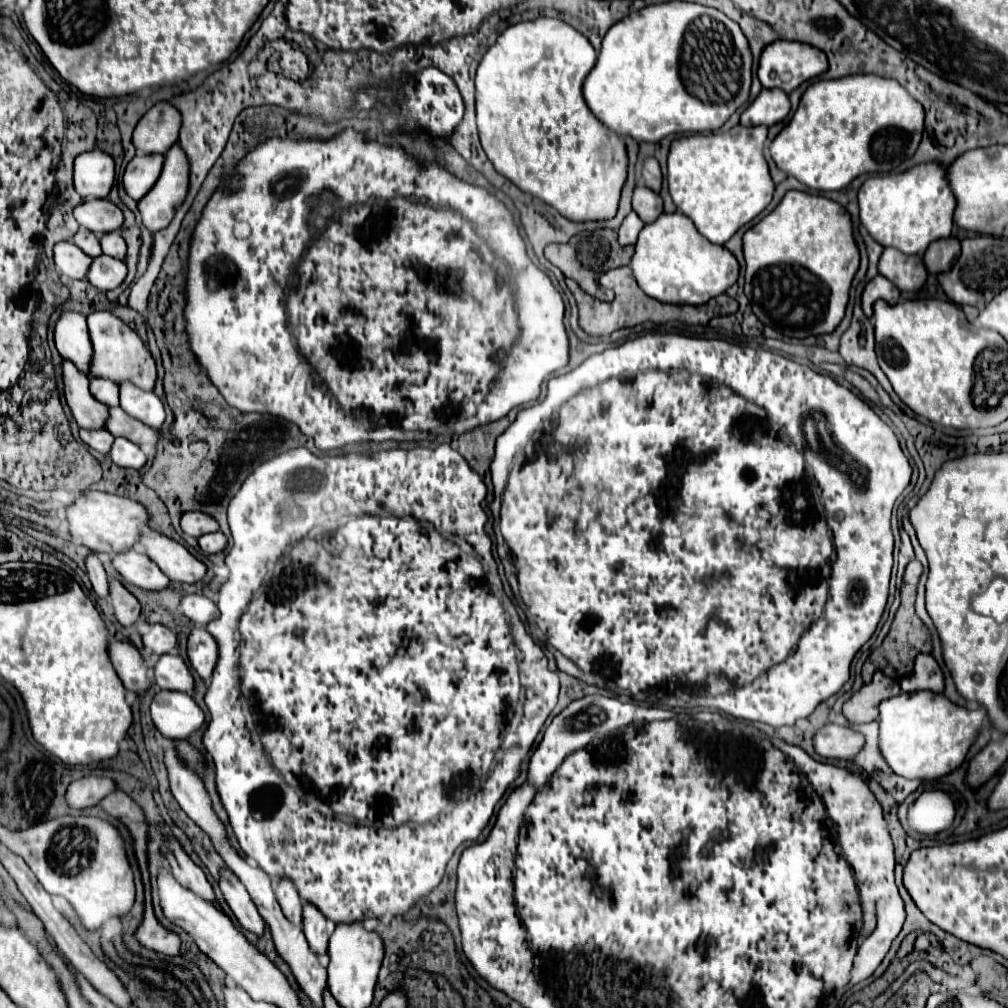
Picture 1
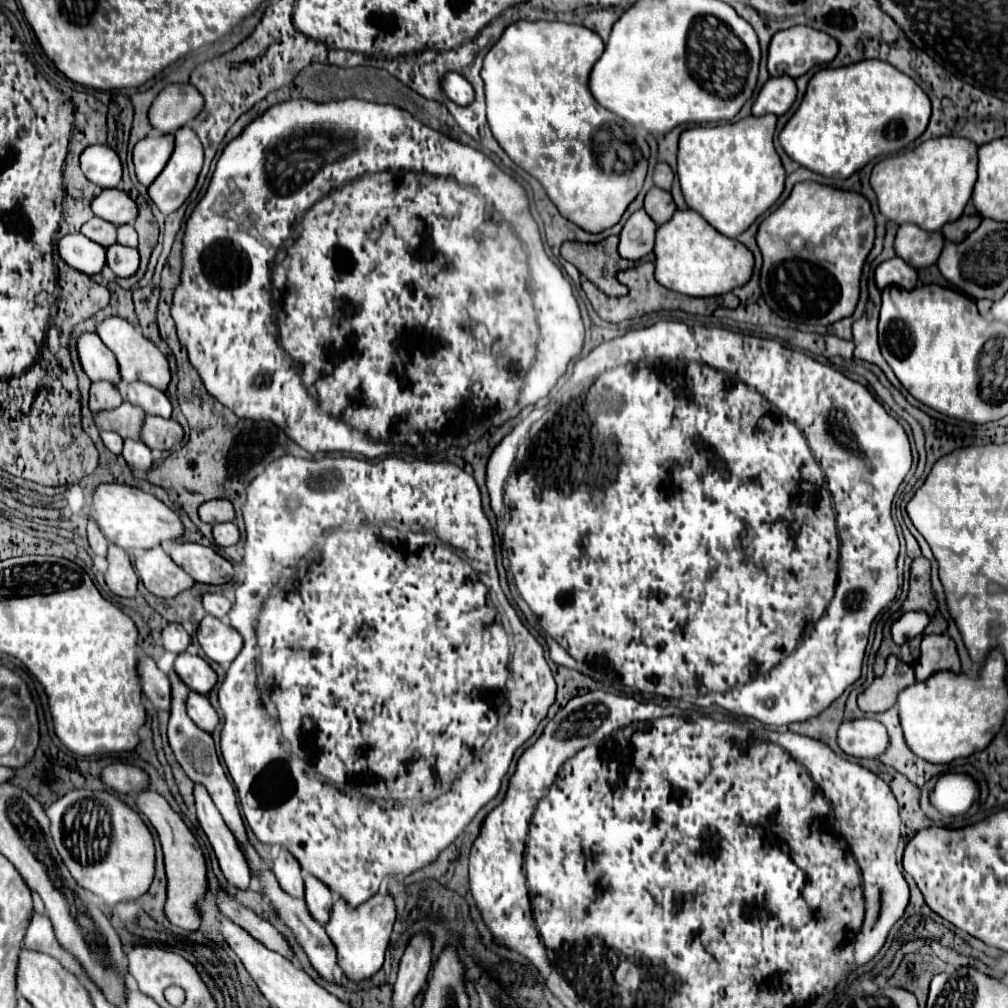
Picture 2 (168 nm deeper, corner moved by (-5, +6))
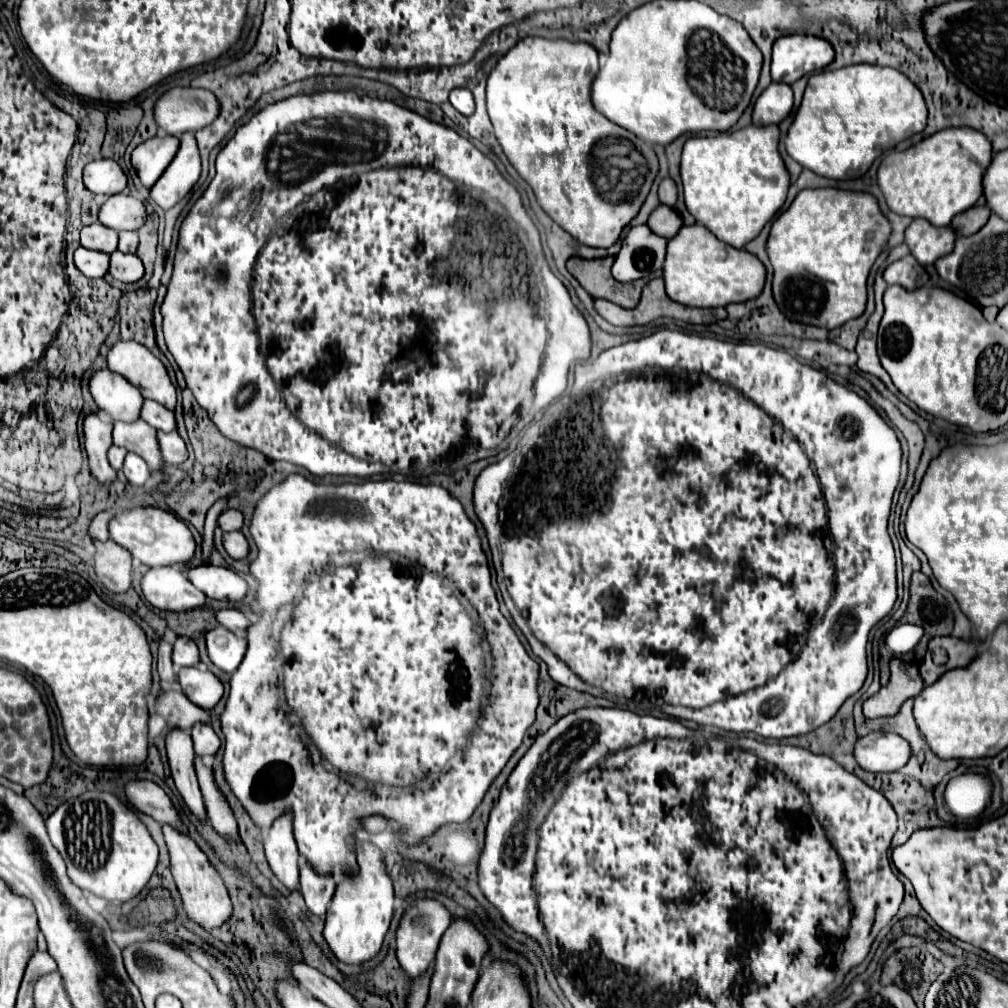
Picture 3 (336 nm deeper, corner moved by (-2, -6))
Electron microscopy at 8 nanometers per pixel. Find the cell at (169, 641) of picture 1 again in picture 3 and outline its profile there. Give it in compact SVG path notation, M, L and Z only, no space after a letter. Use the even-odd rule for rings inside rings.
M177 638L173 644L173 664L177 668L183 666L197 666L199 664L199 650L191 638Z

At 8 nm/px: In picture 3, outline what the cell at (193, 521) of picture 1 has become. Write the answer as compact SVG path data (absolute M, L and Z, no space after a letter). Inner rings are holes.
M223 510L221 516L219 516L219 520L217 520L217 526L223 532L241 530L241 526L243 526L243 514L239 510Z

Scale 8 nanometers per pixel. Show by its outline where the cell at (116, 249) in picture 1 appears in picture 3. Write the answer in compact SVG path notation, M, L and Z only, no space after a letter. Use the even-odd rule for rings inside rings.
M119 232L119 250L121 252L137 252L137 232Z

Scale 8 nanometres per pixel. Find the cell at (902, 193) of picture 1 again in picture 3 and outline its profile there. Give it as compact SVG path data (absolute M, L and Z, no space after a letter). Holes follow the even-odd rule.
M947 128L947 132L933 134L933 138L929 136L919 144L907 148L905 152L887 154L877 170L877 182L885 196L885 204L893 214L907 216L907 218L923 218L929 224L941 228L941 226L949 226L953 216L975 206L975 202L983 194L981 178L991 158L993 158L991 142L985 136L981 136L981 132L973 132L971 128L957 128L957 130Z

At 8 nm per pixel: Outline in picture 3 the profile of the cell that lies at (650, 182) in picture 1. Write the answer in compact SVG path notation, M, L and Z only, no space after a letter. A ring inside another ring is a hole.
M663 178L661 184L659 184L659 200L661 204L667 204L667 206L675 206L677 202L677 186L671 178Z

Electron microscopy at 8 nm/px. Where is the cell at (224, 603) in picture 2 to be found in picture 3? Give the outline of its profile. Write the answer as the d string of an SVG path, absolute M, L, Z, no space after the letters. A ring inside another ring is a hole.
M221 608L215 612L215 620L217 624L225 626L227 630L231 630L233 634L243 634L245 628L251 624L239 610L235 608Z

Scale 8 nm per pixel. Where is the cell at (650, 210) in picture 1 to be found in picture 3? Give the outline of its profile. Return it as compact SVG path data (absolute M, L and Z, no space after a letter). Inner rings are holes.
M659 204L659 206L651 212L647 224L649 224L649 228L651 228L655 234L659 234L659 236L663 236L663 238L673 238L673 236L679 232L679 228L683 226L683 220L681 220L681 216L679 216L671 206Z

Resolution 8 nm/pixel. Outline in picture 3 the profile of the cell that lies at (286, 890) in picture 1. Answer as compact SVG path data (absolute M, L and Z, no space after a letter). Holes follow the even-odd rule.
M281 816L273 828L265 834L265 854L267 862L277 876L277 880L289 890L299 890L299 852L293 838L291 816Z

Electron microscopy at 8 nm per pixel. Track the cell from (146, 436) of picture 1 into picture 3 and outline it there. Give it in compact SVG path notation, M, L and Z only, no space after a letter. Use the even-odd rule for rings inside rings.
M173 430L173 432L157 432L157 442L159 442L159 450L161 456L167 464L179 466L181 462L187 460L187 446L183 442L183 438Z

